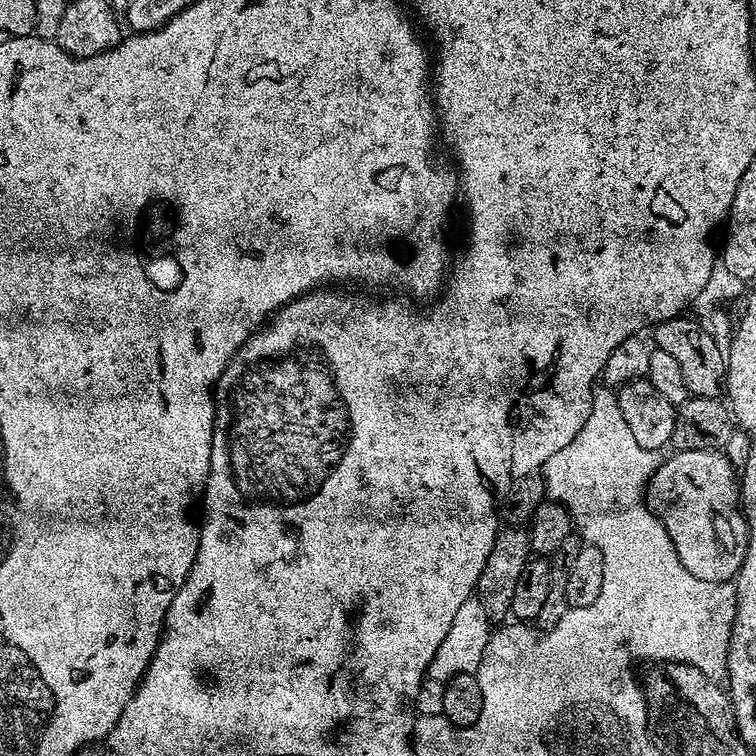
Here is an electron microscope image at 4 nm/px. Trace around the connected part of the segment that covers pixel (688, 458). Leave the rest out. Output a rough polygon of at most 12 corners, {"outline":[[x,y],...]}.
{"outline":[[673,451],[646,492],[694,574],[728,582],[748,525],[723,451]]}

